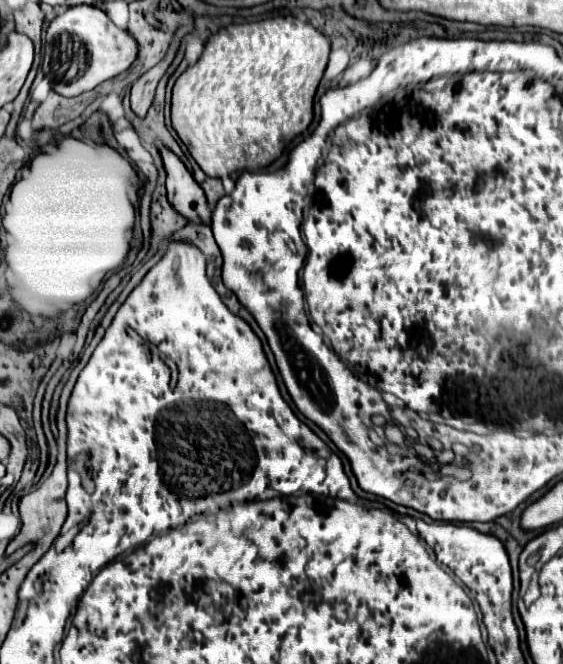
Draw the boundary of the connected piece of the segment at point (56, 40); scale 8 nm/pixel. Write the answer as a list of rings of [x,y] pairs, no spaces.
[[[70,6],[64,14],[56,16],[50,22],[46,40],[48,44],[52,44],[62,52],[58,54],[64,58],[60,70],[72,72],[72,74],[56,74],[50,82],[52,88],[62,96],[78,96],[82,92],[96,88],[104,80],[110,80],[116,74],[128,70],[138,52],[136,40],[128,32],[120,30],[100,8],[96,10],[96,6]]]

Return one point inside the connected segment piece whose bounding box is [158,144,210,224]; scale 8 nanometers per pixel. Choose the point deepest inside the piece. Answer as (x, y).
(185, 195)

